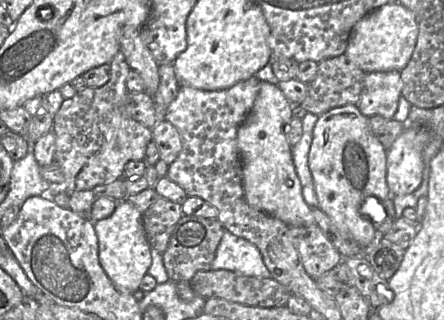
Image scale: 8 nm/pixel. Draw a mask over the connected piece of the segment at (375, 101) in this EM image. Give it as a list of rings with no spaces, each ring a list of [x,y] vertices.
[[[400,72],[366,73],[357,108],[362,115],[380,115],[392,119],[397,111],[402,90]]]

